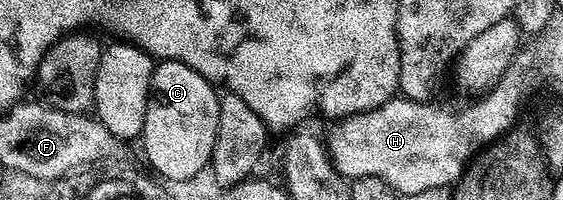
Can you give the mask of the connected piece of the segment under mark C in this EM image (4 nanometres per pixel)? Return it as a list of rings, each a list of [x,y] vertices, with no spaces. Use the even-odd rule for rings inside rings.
[[[180,59],[156,62],[141,144],[151,162],[150,170],[160,180],[185,181],[209,166],[217,141],[220,98],[216,84],[201,77],[197,69],[189,69]]]

